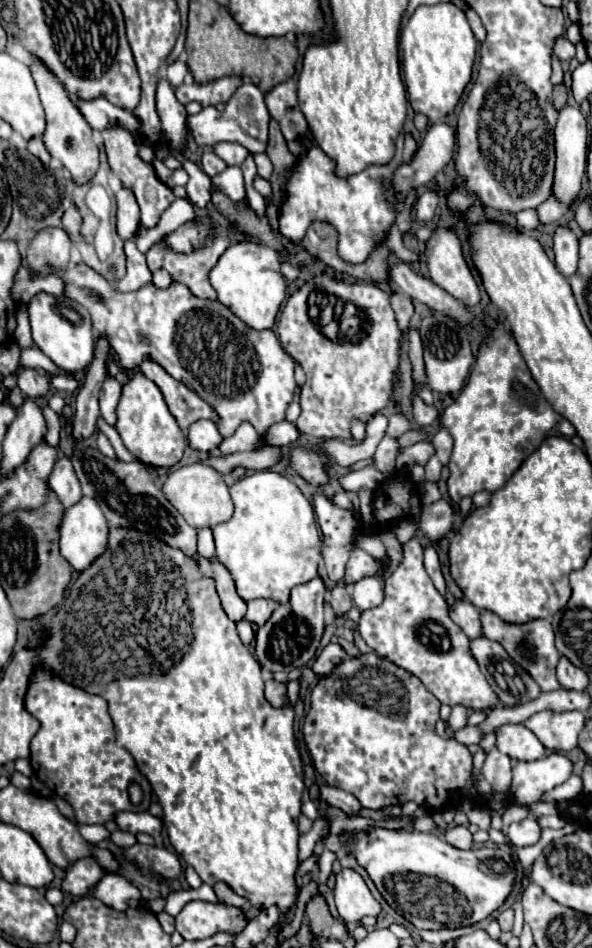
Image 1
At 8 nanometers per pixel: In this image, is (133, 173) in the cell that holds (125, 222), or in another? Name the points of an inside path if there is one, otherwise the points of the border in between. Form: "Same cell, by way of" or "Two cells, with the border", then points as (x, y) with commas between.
Two cells, with the border (123, 186), (130, 189), (133, 196), (136, 196), (141, 213), (140, 229)

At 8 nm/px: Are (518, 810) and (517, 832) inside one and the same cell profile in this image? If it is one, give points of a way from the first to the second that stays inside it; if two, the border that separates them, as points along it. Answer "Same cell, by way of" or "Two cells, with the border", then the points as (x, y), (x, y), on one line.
Two cells, with the border (503, 829), (508, 828), (512, 823), (520, 822), (524, 819)

